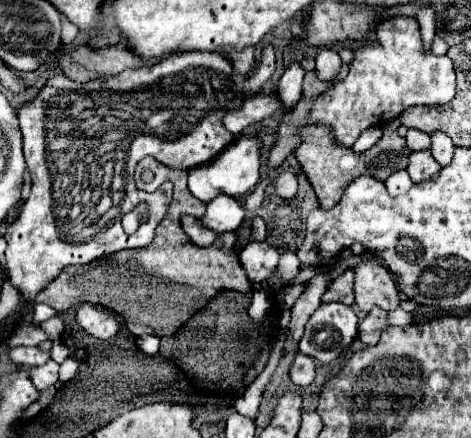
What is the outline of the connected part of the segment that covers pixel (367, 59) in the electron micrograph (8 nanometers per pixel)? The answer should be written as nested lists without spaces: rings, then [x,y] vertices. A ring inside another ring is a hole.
[[[395,16],[373,26],[377,42],[355,50],[355,60],[343,82],[335,82],[329,92],[315,100],[311,120],[331,128],[335,140],[353,146],[369,126],[381,126],[397,118],[405,108],[419,104],[445,104],[455,96],[455,68],[445,56],[423,52],[421,32],[415,18]]]

